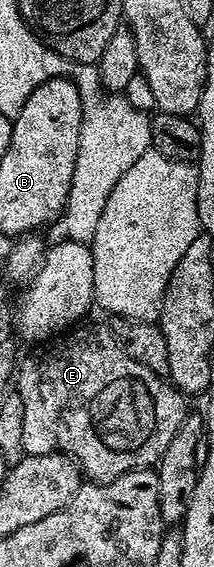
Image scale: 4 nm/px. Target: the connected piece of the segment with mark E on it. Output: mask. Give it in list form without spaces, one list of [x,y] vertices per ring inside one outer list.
[[[80,325],[78,328],[64,333],[61,340],[59,340],[63,342],[56,341],[54,344],[51,344],[56,344],[56,346],[49,347],[40,358],[25,359],[23,367],[20,370],[18,367],[17,370],[17,392],[21,396],[21,404],[25,404],[25,424],[23,425],[24,451],[27,454],[53,454],[56,452],[68,454],[70,458],[74,458],[78,462],[80,471],[92,483],[98,484],[100,482],[117,480],[119,476],[128,474],[130,470],[145,470],[154,467],[165,452],[165,448],[169,448],[169,440],[173,440],[173,436],[177,436],[177,428],[181,428],[181,424],[187,419],[189,407],[187,407],[188,399],[180,391],[176,390],[174,385],[164,375],[154,374],[152,370],[145,368],[145,364],[133,360],[133,356],[126,354],[123,347],[119,345],[119,339],[115,337],[108,327],[106,330],[103,326],[87,325]]]

